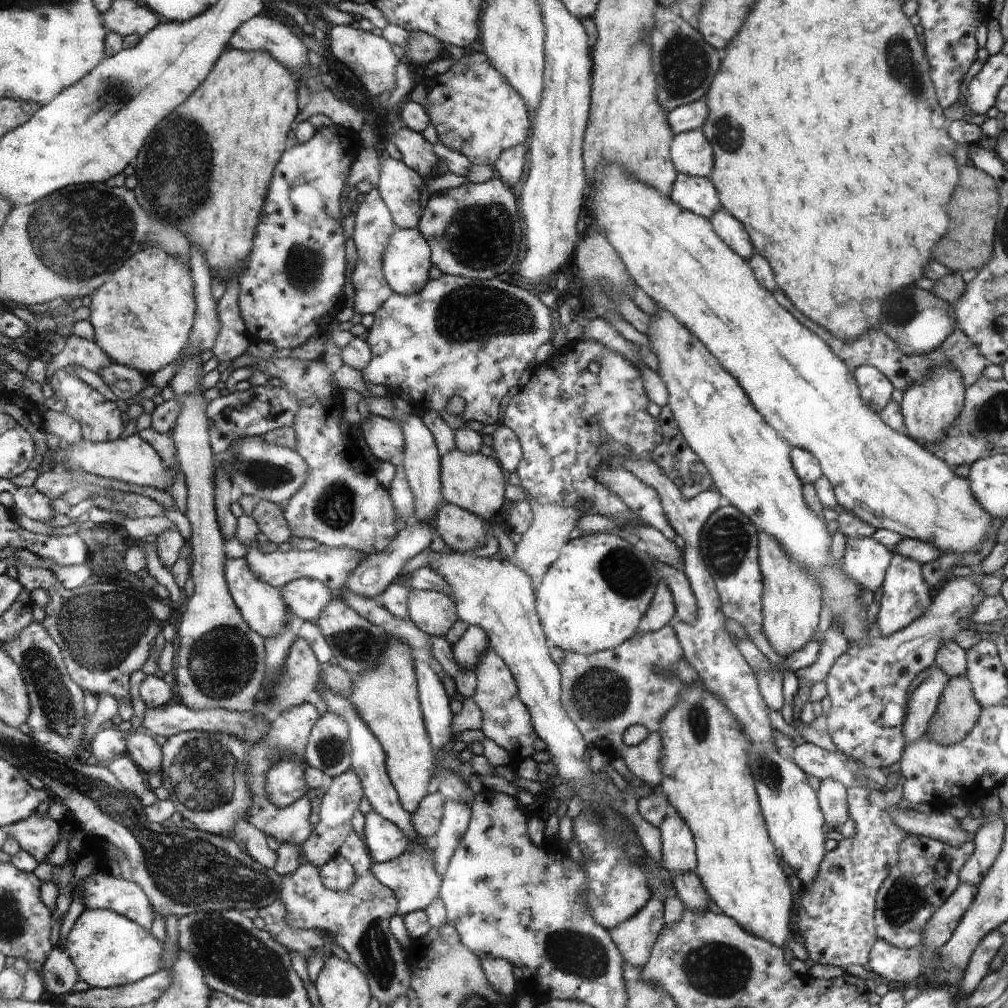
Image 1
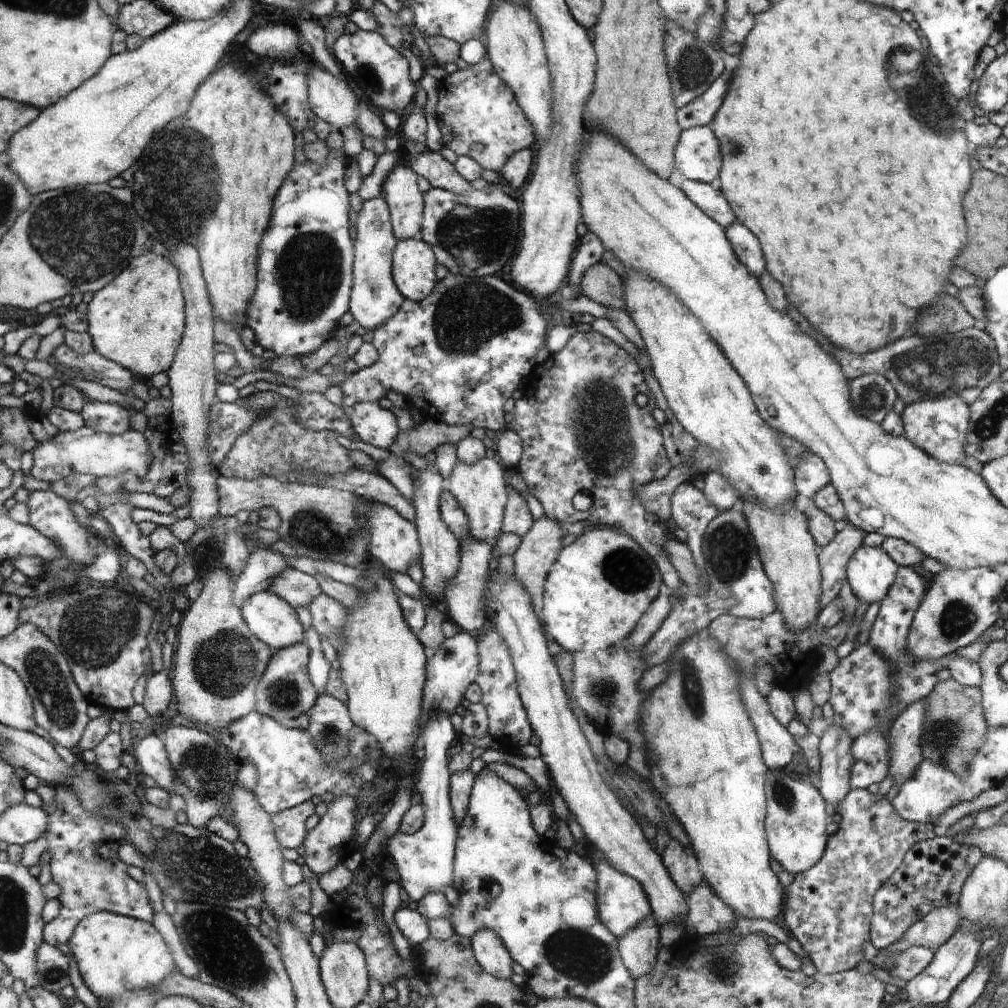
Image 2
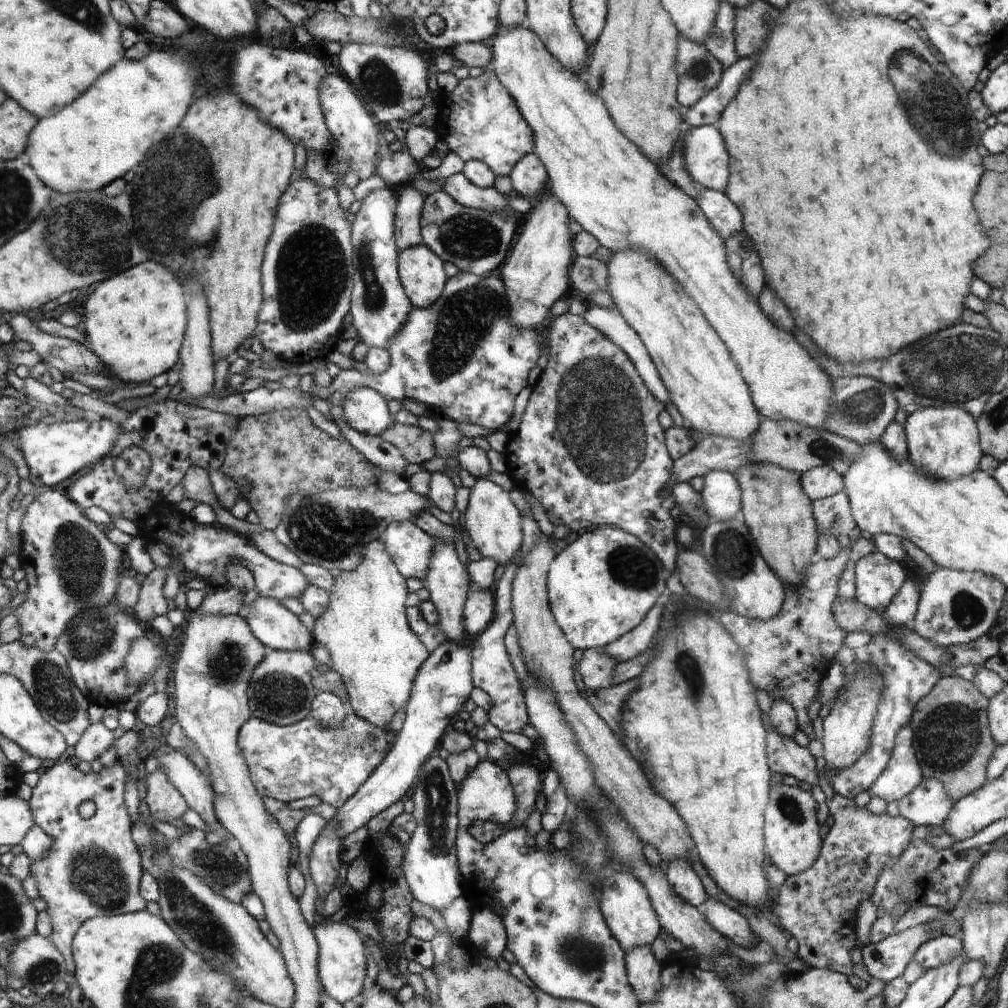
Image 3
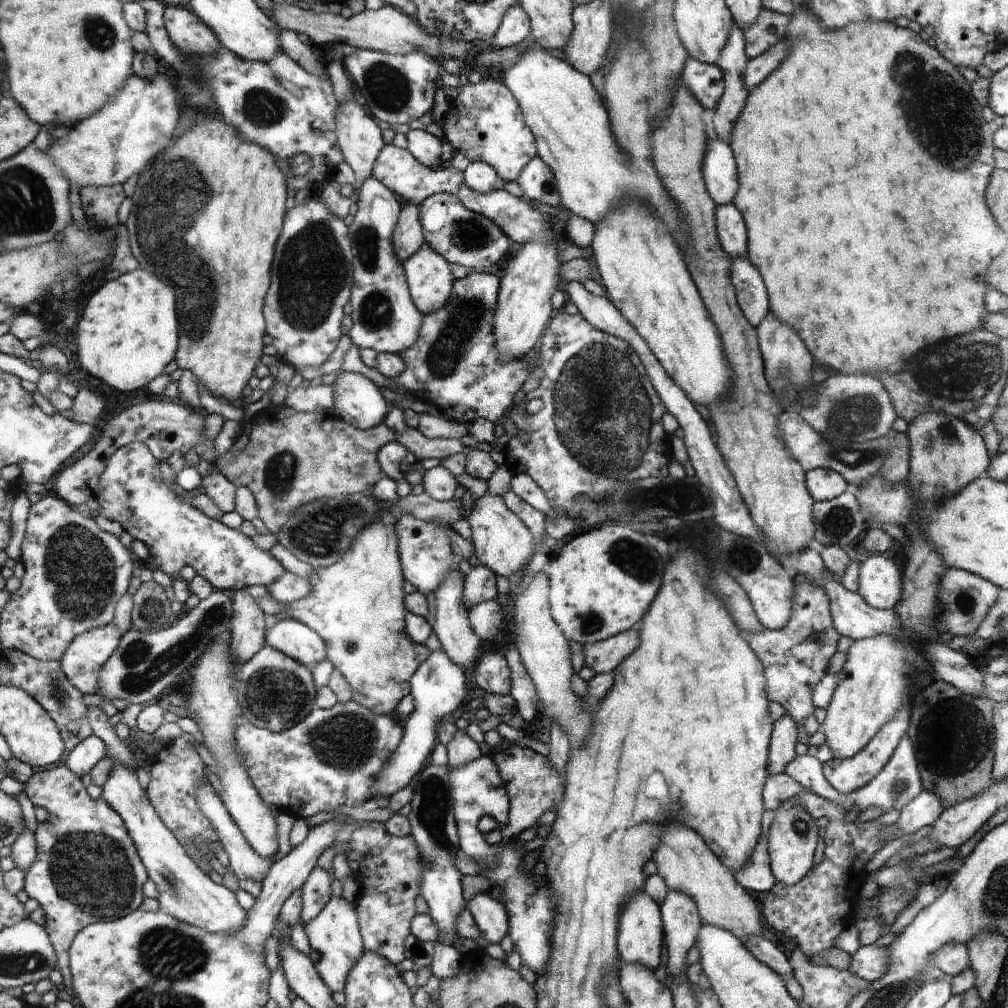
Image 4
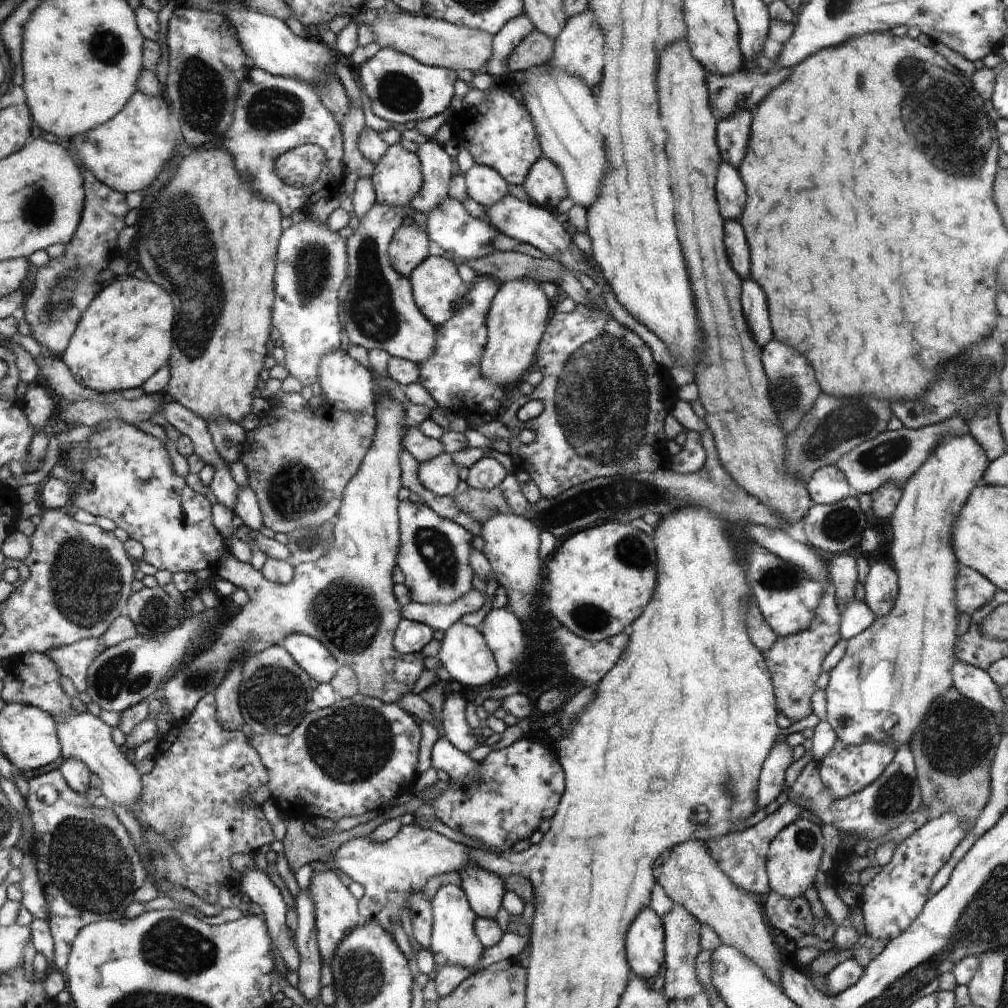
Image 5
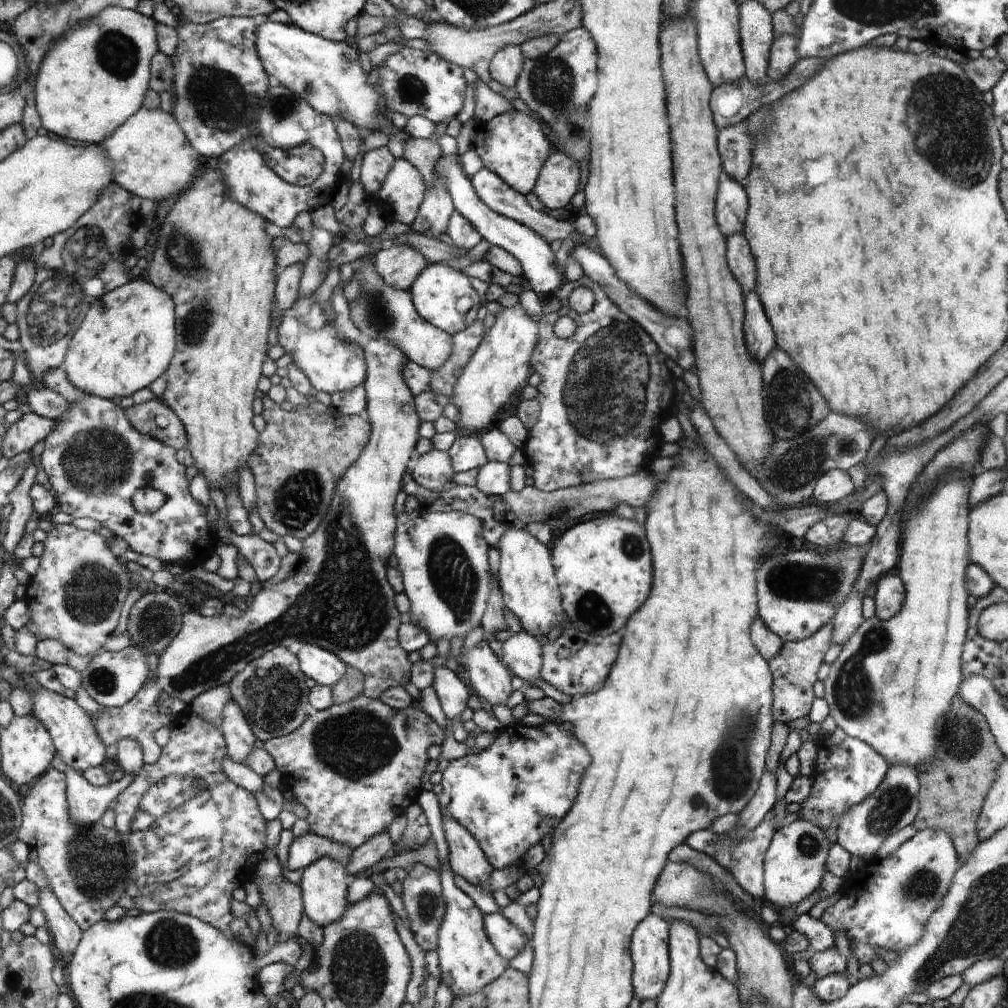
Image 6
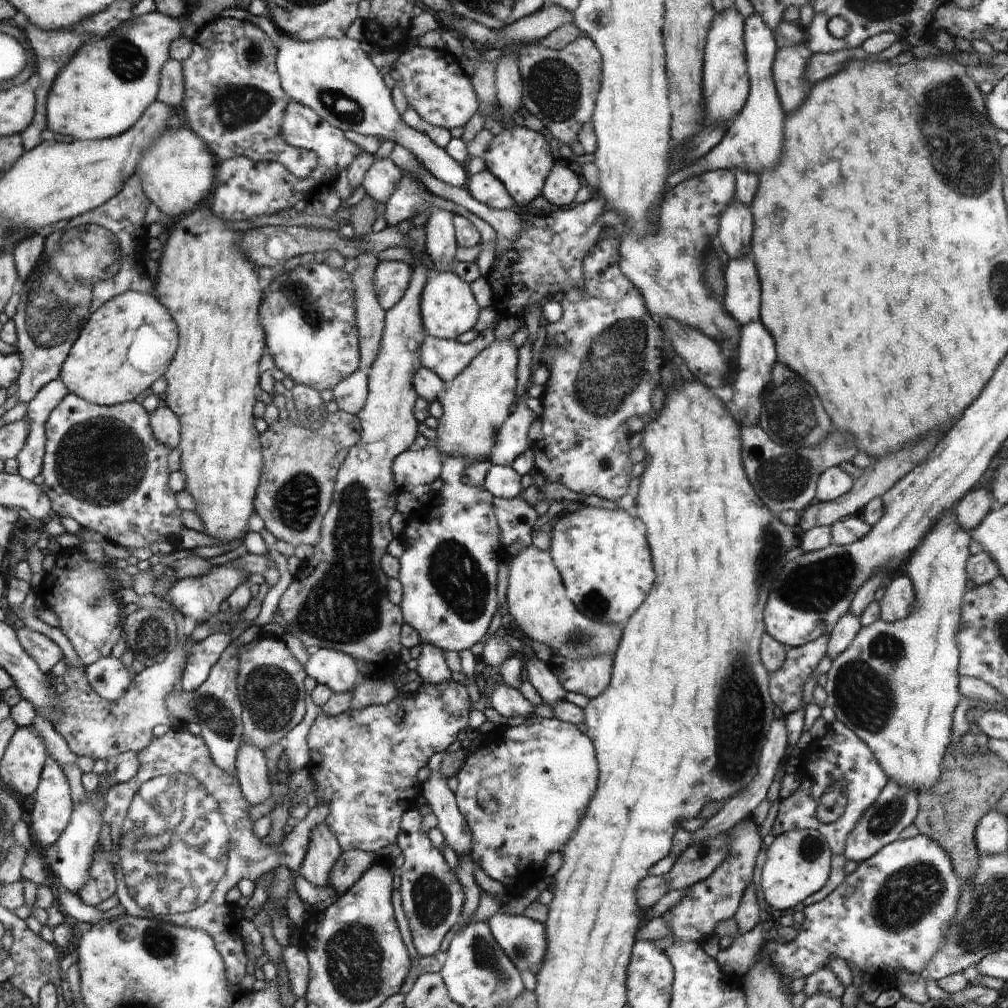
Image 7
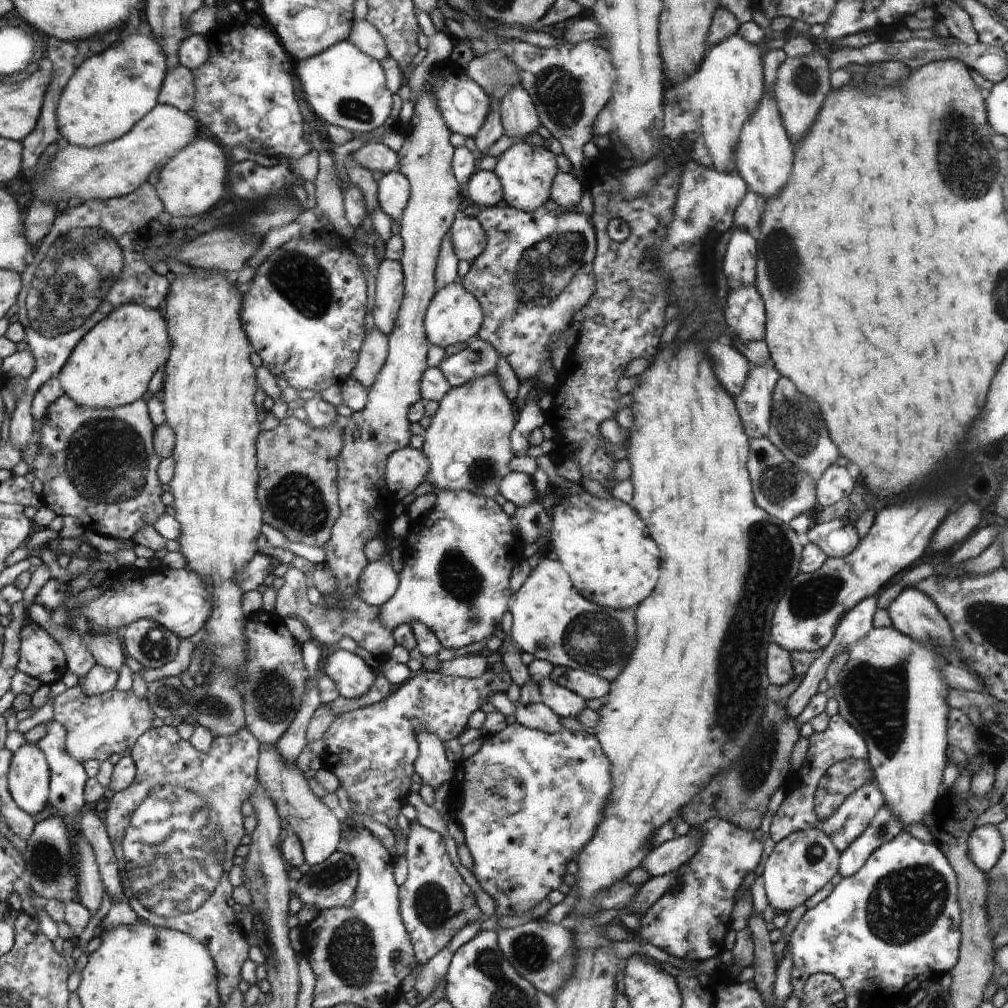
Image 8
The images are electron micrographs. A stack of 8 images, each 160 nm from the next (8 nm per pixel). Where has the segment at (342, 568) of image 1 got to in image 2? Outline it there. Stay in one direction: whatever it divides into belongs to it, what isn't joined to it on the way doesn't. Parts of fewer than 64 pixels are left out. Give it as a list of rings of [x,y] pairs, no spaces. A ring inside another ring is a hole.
[[[269,548],[250,554],[246,570],[242,570],[240,577],[236,579],[235,599],[238,607],[241,608],[254,594],[268,591],[272,585],[272,578],[276,578],[288,566],[284,555]]]

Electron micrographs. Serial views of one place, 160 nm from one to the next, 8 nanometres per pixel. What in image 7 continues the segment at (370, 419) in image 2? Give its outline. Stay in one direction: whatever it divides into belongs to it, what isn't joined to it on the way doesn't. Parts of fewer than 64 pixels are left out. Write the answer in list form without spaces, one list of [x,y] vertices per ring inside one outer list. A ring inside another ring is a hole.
[[[307,262],[301,265],[297,265],[288,272],[280,271],[280,268],[273,270],[274,276],[270,281],[265,284],[267,286],[266,306],[262,306],[262,326],[264,326],[264,332],[266,332],[267,342],[270,341],[270,356],[272,356],[275,366],[280,368],[284,372],[285,376],[288,376],[290,380],[293,380],[296,385],[306,385],[315,388],[319,393],[333,390],[333,388],[344,381],[345,378],[352,376],[360,367],[361,353],[360,353],[360,331],[357,329],[357,309],[356,309],[356,295],[354,294],[353,278],[350,273],[344,271],[342,268],[331,268],[324,262]]]

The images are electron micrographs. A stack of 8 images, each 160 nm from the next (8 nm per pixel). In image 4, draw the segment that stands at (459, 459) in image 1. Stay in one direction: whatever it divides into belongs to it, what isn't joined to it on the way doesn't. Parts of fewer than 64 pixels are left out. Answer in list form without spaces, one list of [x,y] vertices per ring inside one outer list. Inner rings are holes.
[[[486,494],[478,499],[467,518],[472,531],[474,556],[495,575],[509,577],[522,571],[530,562],[534,546],[533,534],[506,505],[503,496]]]

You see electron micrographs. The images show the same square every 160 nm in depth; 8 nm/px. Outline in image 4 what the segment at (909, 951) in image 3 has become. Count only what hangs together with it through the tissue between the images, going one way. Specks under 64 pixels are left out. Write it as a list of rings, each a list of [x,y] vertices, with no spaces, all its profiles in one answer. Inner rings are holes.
[[[862,945],[851,956],[847,970],[859,979],[864,979],[869,983],[875,981],[887,969],[888,949],[889,946]]]

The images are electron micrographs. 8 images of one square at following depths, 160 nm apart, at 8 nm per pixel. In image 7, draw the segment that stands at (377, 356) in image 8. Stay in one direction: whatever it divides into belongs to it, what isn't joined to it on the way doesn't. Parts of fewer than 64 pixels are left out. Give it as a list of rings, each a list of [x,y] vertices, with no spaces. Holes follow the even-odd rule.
[[[364,253],[356,259],[359,266],[351,277],[356,295],[357,329],[360,331],[360,367],[367,372],[381,347],[385,310],[380,306],[373,287],[373,272],[380,261],[378,256]]]

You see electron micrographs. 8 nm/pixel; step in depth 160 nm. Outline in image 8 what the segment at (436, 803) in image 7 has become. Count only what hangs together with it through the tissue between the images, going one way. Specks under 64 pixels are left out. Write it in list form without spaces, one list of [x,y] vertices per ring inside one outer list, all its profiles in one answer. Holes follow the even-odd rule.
[[[422,726],[421,732],[416,735],[420,746],[414,766],[423,783],[435,789],[443,782],[450,781],[456,763],[446,759],[444,743],[439,740],[437,734],[431,733]]]

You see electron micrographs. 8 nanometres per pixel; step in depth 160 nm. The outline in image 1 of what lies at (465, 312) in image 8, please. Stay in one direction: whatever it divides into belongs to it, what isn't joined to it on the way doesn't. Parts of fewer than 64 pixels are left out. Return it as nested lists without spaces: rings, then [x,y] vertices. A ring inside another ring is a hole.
[[[394,228],[389,245],[385,249],[384,269],[382,270],[385,282],[393,292],[405,296],[422,293],[428,285],[428,272],[433,264],[430,262],[430,248],[428,240],[418,229]]]

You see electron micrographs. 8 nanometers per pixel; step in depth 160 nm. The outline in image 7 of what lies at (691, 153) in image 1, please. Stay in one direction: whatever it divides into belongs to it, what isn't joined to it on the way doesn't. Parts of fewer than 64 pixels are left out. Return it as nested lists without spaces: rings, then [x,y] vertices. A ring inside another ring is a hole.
[[[734,200],[718,218],[719,234],[716,240],[730,259],[741,259],[750,254],[753,238],[753,213],[751,207]]]

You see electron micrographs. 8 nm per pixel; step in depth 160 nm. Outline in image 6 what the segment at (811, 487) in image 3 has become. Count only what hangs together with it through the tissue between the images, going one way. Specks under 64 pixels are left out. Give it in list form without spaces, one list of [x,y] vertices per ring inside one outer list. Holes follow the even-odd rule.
[[[831,469],[829,473],[822,475],[817,482],[816,488],[813,490],[812,501],[817,504],[829,505],[838,502],[838,500],[846,500],[852,492],[854,492],[854,486],[852,486],[848,472]]]

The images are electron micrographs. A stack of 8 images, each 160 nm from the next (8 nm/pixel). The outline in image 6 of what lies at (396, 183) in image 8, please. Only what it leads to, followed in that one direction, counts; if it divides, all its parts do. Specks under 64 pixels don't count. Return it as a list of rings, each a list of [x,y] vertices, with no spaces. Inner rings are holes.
[[[387,146],[366,152],[362,160],[362,174],[357,182],[365,189],[368,196],[372,198],[380,190],[380,184],[394,162],[395,157]]]

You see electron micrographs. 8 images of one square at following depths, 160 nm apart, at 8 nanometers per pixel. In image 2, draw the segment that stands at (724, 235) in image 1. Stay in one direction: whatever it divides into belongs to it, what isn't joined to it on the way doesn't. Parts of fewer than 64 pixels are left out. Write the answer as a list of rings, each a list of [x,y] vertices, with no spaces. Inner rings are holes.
[[[734,222],[734,225],[725,228],[725,235],[728,236],[737,258],[749,268],[749,272],[756,276],[766,272],[766,262],[760,250],[760,240],[756,240],[757,236],[748,227]]]

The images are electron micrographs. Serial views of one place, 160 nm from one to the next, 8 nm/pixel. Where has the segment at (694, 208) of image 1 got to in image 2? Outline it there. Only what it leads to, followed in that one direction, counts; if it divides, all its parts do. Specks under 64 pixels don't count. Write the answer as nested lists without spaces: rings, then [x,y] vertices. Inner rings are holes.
[[[677,177],[675,183],[686,198],[692,200],[710,219],[724,229],[737,222],[733,208],[729,206],[728,200],[718,188],[714,189],[710,184],[692,181],[685,177]]]

